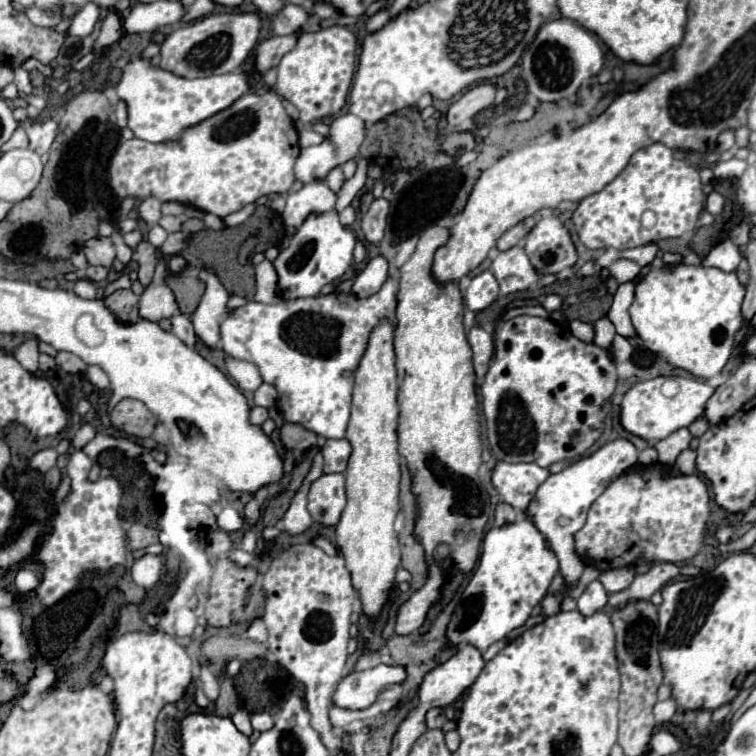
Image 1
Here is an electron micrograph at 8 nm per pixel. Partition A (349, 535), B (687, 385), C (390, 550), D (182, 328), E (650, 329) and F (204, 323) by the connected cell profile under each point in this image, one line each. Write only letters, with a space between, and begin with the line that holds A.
A C
B
D
E
F

